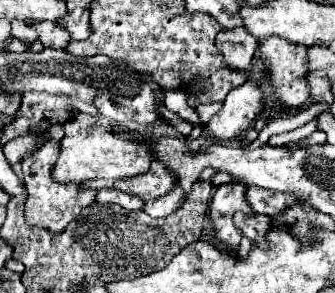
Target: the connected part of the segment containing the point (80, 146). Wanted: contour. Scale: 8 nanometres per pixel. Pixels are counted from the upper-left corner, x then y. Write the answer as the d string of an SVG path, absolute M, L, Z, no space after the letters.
M95 110L95 116L87 116L77 112L75 118L63 122L65 136L61 140L59 158L51 170L51 176L59 184L81 184L93 178L127 178L147 172L153 162L153 152L147 144L137 142L133 132L123 134L119 122L113 122L101 116Z

